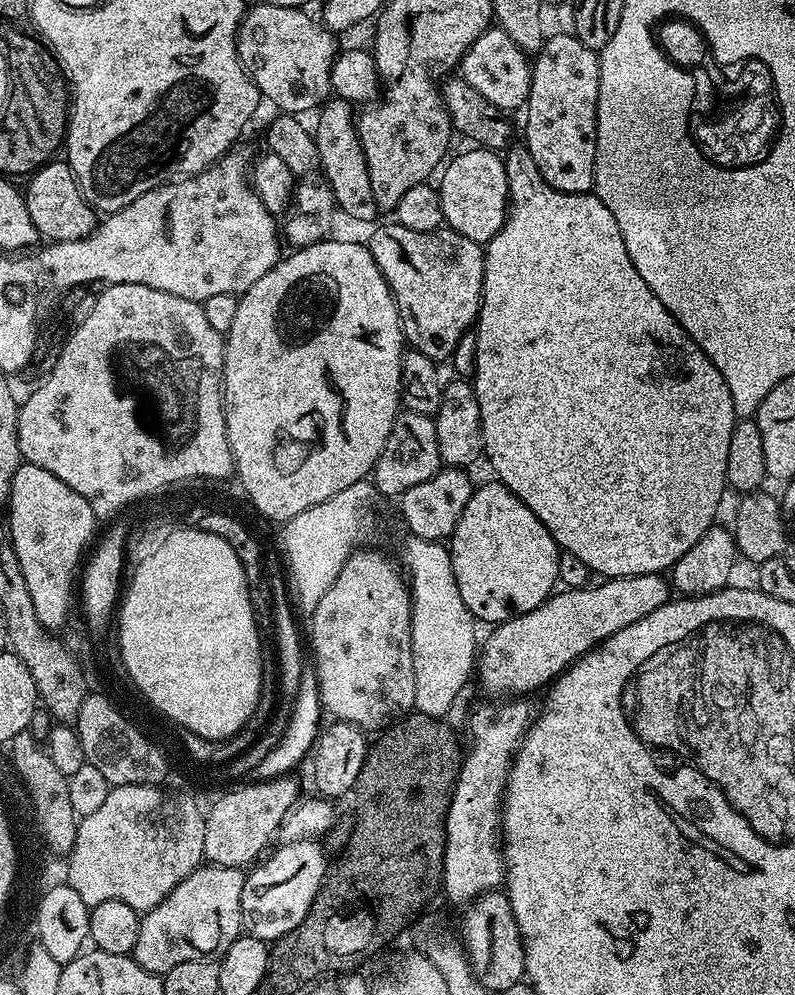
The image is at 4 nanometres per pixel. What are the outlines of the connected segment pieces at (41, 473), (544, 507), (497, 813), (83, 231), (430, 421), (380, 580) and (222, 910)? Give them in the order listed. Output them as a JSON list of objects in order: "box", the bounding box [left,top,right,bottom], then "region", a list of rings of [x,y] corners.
[{"box":[6,462,98,630],"region":[[[27,462],[21,464],[18,474],[14,474],[6,511],[6,523],[12,533],[12,545],[18,554],[18,566],[22,566],[26,587],[30,589],[30,599],[34,601],[34,610],[38,613],[38,622],[42,622],[46,629],[57,630],[56,628],[62,627],[68,620],[68,611],[72,608],[72,598],[74,602],[74,589],[78,584],[82,561],[97,535],[98,517],[94,514],[90,502],[86,502],[82,494],[70,490],[70,486],[62,482],[62,478],[54,478],[50,470],[42,470],[42,466]]]},{"box":[474,146,738,578],"region":[[[512,146],[507,149],[504,169],[508,179],[508,212],[504,216],[498,234],[494,234],[494,238],[483,245],[484,281],[482,282],[480,315],[477,316],[474,325],[476,334],[474,387],[478,398],[478,410],[482,418],[482,438],[484,439],[486,461],[488,460],[489,466],[496,471],[495,479],[499,483],[505,484],[522,502],[526,502],[526,506],[530,506],[530,510],[534,510],[534,514],[542,522],[542,526],[546,526],[546,530],[550,530],[550,534],[556,539],[561,549],[582,558],[582,562],[586,562],[586,566],[593,573],[601,572],[599,575],[604,578],[654,574],[655,572],[667,573],[672,565],[678,562],[678,558],[682,558],[682,554],[686,554],[686,550],[690,550],[690,546],[694,546],[694,542],[698,542],[698,538],[702,538],[702,534],[706,534],[706,530],[713,527],[715,520],[712,519],[715,518],[716,511],[720,508],[720,499],[723,498],[724,492],[726,493],[726,454],[730,451],[730,434],[738,419],[734,410],[734,402],[730,398],[730,390],[726,386],[722,374],[714,366],[714,362],[710,362],[710,358],[706,358],[704,351],[690,339],[683,326],[674,318],[674,314],[670,314],[670,310],[666,310],[666,306],[662,306],[662,302],[658,302],[654,290],[650,290],[650,286],[646,286],[646,282],[642,282],[642,274],[638,274],[638,270],[634,270],[634,262],[630,262],[630,254],[626,254],[626,242],[622,242],[622,230],[618,230],[618,222],[614,222],[614,214],[610,214],[610,210],[606,210],[606,206],[602,206],[602,202],[596,195],[592,192],[554,190],[554,186],[550,186],[550,182],[546,182],[546,178],[542,178],[538,166],[534,166],[534,158],[530,158],[527,148],[523,146]]]},{"box":[442,698,530,905],"region":[[[512,698],[507,702],[484,702],[488,704],[480,704],[472,712],[472,717],[468,720],[468,736],[472,741],[467,741],[466,755],[463,757],[460,765],[460,777],[456,783],[454,790],[454,798],[452,799],[452,811],[448,813],[448,821],[446,822],[446,834],[448,841],[446,842],[446,854],[444,855],[444,883],[442,885],[443,895],[448,895],[448,900],[452,904],[467,905],[469,902],[481,897],[485,892],[491,892],[499,889],[505,883],[506,873],[504,871],[504,857],[502,855],[502,797],[506,787],[508,778],[508,769],[512,767],[512,759],[516,757],[516,750],[520,747],[521,740],[524,739],[524,733],[528,731],[530,723],[530,715],[528,716],[528,708],[524,705],[525,701],[520,698]]]},{"box":[22,162,98,241],"region":[[[49,162],[31,173],[27,181],[28,189],[25,187],[22,192],[26,210],[30,210],[30,222],[34,222],[37,233],[45,241],[81,240],[96,229],[98,213],[89,204],[87,196],[81,192],[80,185],[76,183],[76,176],[67,163],[56,163]]]},{"box":[370,410,441,498],"region":[[[401,410],[390,426],[390,438],[386,438],[386,446],[382,446],[382,454],[372,469],[370,480],[381,497],[399,498],[403,492],[410,490],[410,486],[426,482],[426,478],[439,472],[441,467],[435,419]]]},{"box":[310,550,415,730],"region":[[[357,550],[342,566],[338,578],[322,594],[322,602],[310,618],[312,624],[312,652],[316,655],[314,667],[320,687],[323,711],[333,721],[344,721],[358,729],[383,730],[404,719],[415,709],[414,654],[412,653],[412,593],[406,576],[384,552]]]},{"box":[134,863,245,974],"region":[[[205,863],[192,871],[185,880],[158,906],[140,917],[140,932],[134,947],[134,958],[146,970],[163,974],[190,962],[192,943],[198,938],[196,924],[216,924],[214,939],[228,947],[242,934],[240,907],[245,873],[238,868],[227,868]]]}]

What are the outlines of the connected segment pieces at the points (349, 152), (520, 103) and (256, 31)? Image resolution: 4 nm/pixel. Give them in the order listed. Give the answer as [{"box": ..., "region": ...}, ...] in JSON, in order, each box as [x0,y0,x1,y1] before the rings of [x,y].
[{"box":[314,98,378,221],"region":[[[332,98],[319,109],[320,117],[316,120],[314,135],[316,137],[316,153],[320,159],[319,171],[324,172],[323,179],[332,196],[336,207],[351,217],[375,221],[378,209],[374,202],[374,190],[370,190],[370,174],[366,166],[366,154],[360,145],[360,135],[356,133],[356,120],[353,105],[347,100]]]},{"box":[458,26,532,110],"region":[[[489,26],[473,44],[466,49],[464,57],[458,65],[459,75],[463,76],[486,102],[494,106],[511,110],[511,108],[523,109],[528,102],[530,94],[530,82],[532,81],[532,64],[529,53],[521,50],[518,42],[510,38],[498,26]]]},{"box":[236,2,338,114],"region":[[[260,2],[247,9],[244,20],[236,32],[236,49],[240,61],[248,76],[256,83],[261,97],[272,104],[277,104],[284,114],[305,114],[313,108],[319,109],[329,99],[332,92],[330,70],[338,55],[337,37],[332,29],[324,27],[319,19],[307,16],[304,8],[287,8],[286,6],[270,6]]]}]

